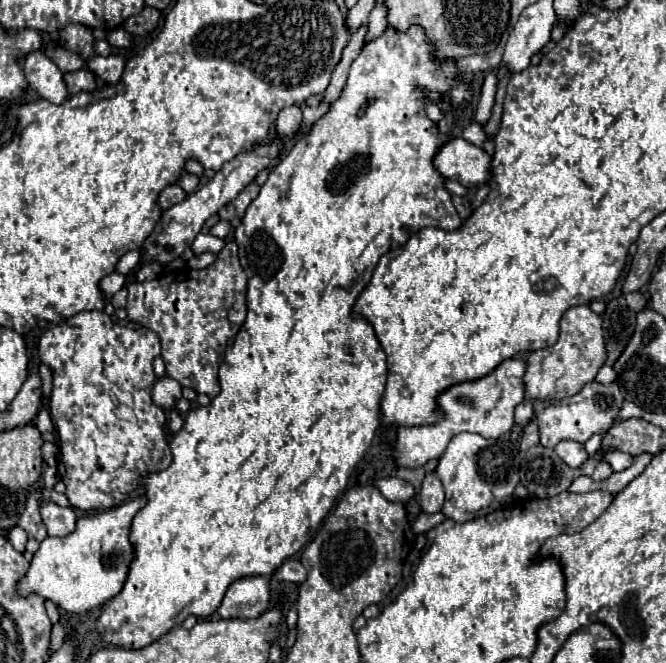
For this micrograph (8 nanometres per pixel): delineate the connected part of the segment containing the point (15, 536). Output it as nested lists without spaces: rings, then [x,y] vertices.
[[[14,526],[10,532],[8,532],[8,540],[12,542],[12,546],[23,553],[26,548],[26,542],[28,542],[28,534],[20,528],[20,526]]]

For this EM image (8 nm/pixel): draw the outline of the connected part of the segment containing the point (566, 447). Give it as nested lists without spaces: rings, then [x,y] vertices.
[[[562,440],[560,444],[556,444],[556,454],[570,466],[570,468],[578,468],[586,462],[588,454],[584,450],[584,444],[580,442],[570,442],[570,440]]]

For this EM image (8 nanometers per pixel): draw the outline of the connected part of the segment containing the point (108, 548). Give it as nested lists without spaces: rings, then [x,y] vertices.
[[[138,496],[122,506],[110,508],[96,516],[82,516],[76,522],[76,530],[62,538],[46,538],[34,560],[30,562],[30,570],[24,580],[18,584],[18,592],[40,594],[46,600],[52,600],[56,606],[66,612],[84,614],[92,608],[104,606],[110,598],[114,598],[128,576],[130,564],[134,560],[134,546],[130,542],[130,524],[136,512],[146,506],[146,498]]]

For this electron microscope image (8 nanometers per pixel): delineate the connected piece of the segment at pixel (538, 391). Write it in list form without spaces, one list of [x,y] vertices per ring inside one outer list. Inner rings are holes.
[[[572,306],[564,312],[560,324],[560,338],[554,346],[544,350],[532,350],[526,356],[524,372],[524,396],[528,400],[562,400],[574,396],[584,384],[596,378],[596,372],[606,362],[606,346],[602,332],[602,318],[588,306]]]

